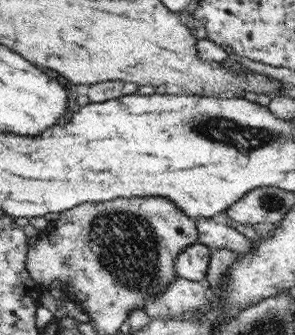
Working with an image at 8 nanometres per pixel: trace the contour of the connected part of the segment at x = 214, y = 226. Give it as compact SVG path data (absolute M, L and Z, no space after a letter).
M199 221L195 223L199 241L197 245L205 245L211 251L231 251L237 255L249 255L251 253L251 241L245 239L239 231L227 225L219 225L215 221Z

